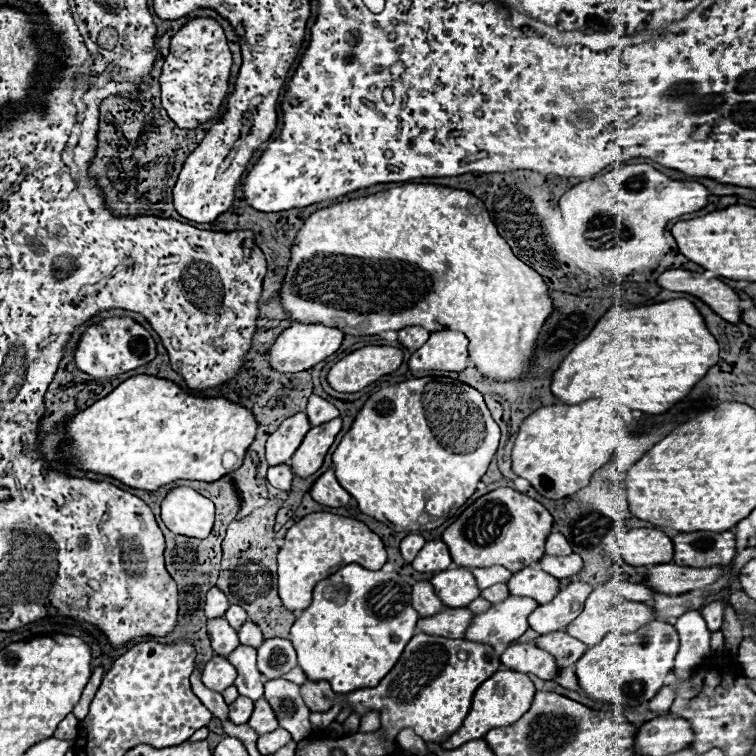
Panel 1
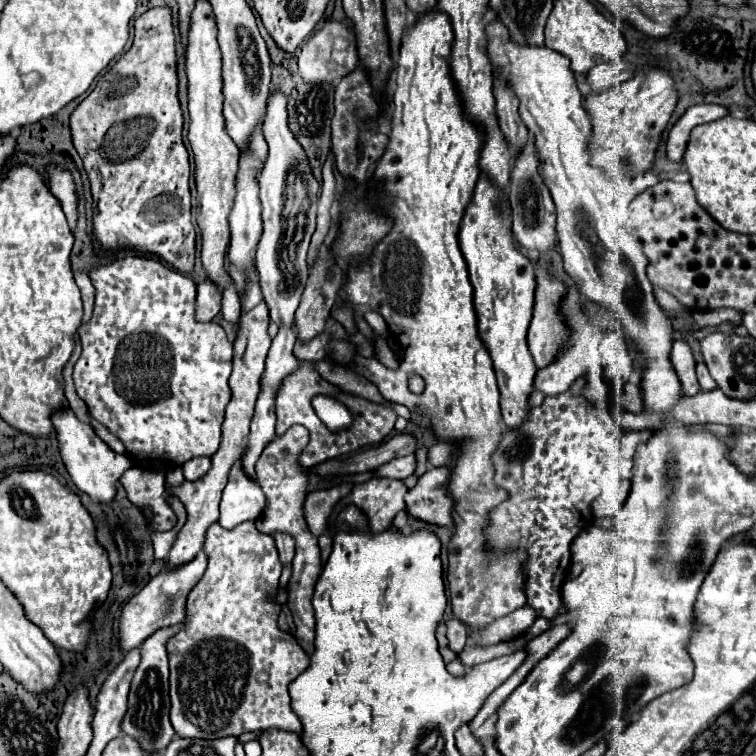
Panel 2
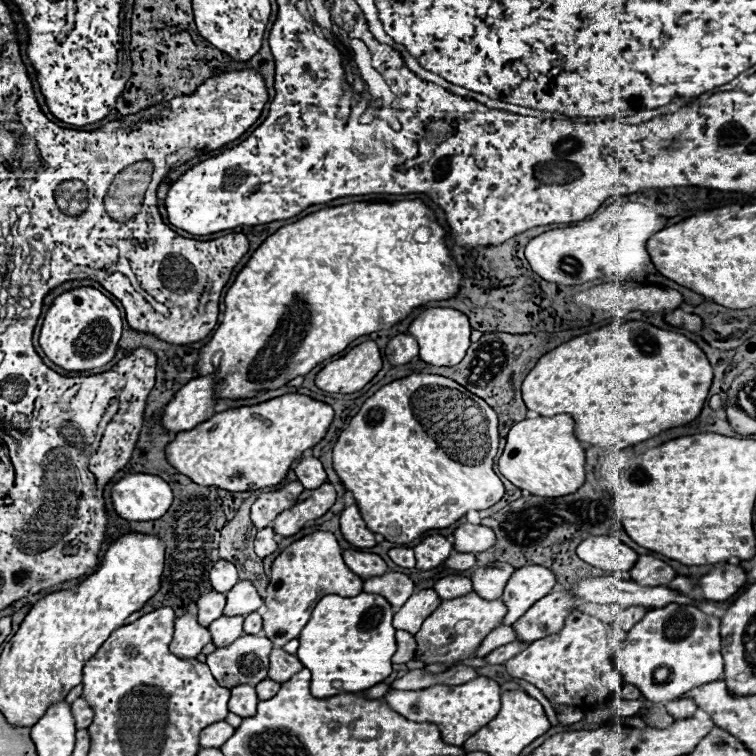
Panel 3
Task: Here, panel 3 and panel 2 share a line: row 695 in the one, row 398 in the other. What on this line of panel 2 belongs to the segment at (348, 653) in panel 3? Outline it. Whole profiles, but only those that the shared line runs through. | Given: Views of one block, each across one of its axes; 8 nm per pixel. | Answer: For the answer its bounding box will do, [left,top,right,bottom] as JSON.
[312,394,354,432]

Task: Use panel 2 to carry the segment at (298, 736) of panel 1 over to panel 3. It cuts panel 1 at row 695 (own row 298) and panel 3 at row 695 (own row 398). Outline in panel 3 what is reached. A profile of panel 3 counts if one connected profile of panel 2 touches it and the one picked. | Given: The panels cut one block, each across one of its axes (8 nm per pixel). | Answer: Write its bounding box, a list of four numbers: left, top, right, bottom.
[256,678,280,700]

